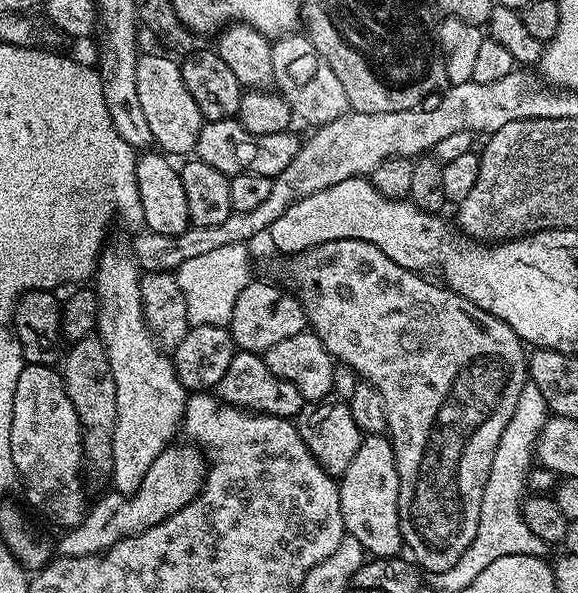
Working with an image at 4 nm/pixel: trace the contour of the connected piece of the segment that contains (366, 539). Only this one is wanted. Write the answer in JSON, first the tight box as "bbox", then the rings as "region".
{"bbox":[339,435,404,559],"region":[[[364,435],[358,445],[358,453],[354,453],[354,461],[350,461],[350,469],[339,476],[340,500],[342,501],[342,521],[344,530],[362,544],[369,556],[388,559],[392,555],[400,555],[404,547],[404,538],[400,532],[398,517],[398,469],[392,448],[391,438],[384,435]]]}

